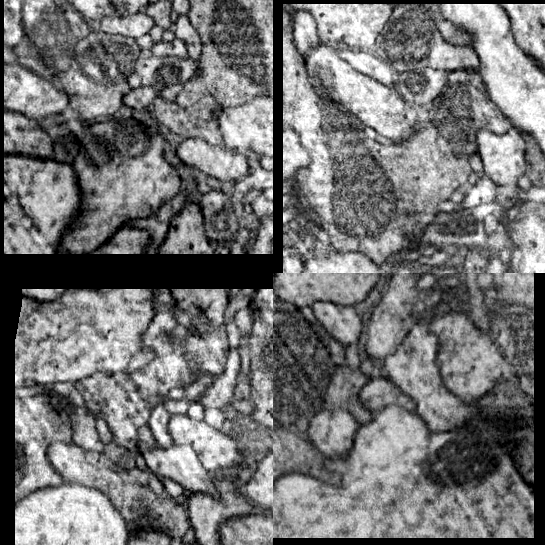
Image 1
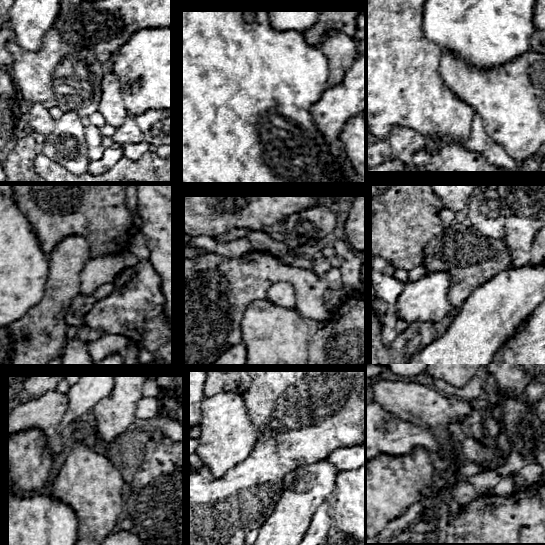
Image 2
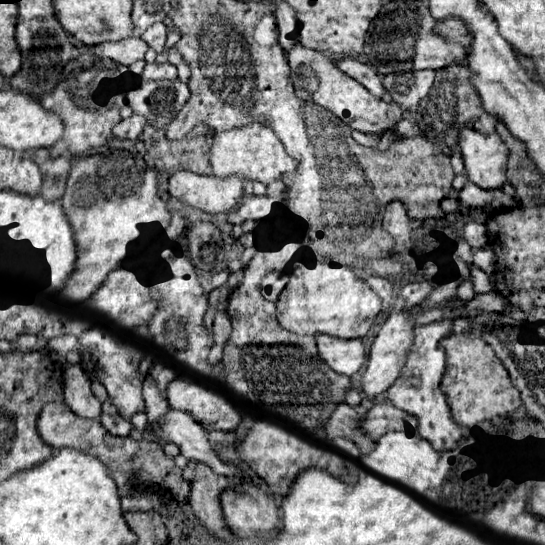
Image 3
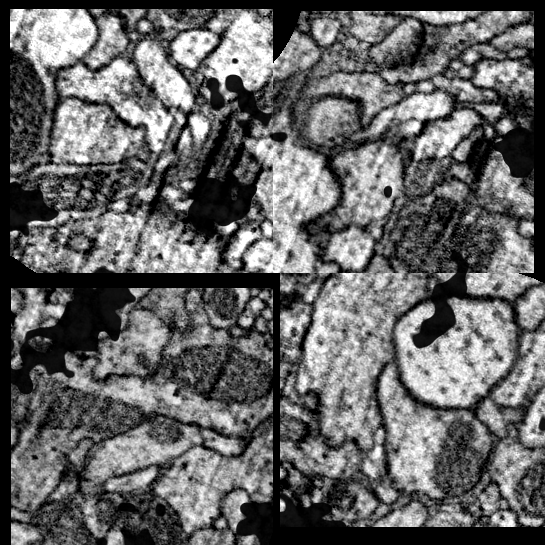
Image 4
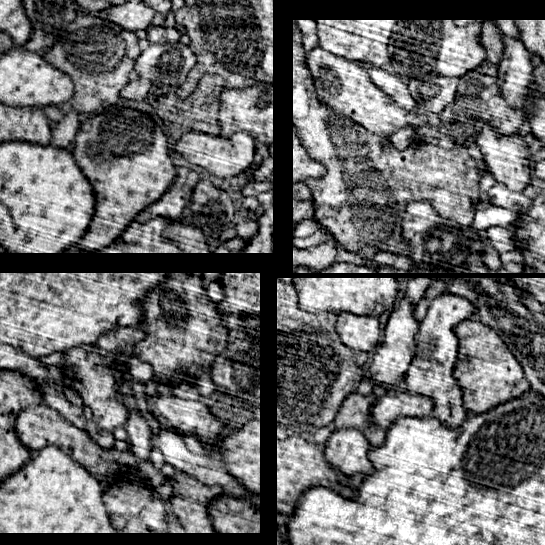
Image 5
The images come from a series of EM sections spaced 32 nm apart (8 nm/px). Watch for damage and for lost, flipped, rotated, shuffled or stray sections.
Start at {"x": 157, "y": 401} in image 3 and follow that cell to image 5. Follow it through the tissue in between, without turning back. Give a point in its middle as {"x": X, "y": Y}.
{"x": 138, "y": 429}

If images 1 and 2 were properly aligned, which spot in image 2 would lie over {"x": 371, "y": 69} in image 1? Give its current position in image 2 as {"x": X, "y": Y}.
{"x": 314, "y": 529}

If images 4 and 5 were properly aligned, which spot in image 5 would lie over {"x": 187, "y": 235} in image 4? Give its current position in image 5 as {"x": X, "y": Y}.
{"x": 534, "y": 250}

